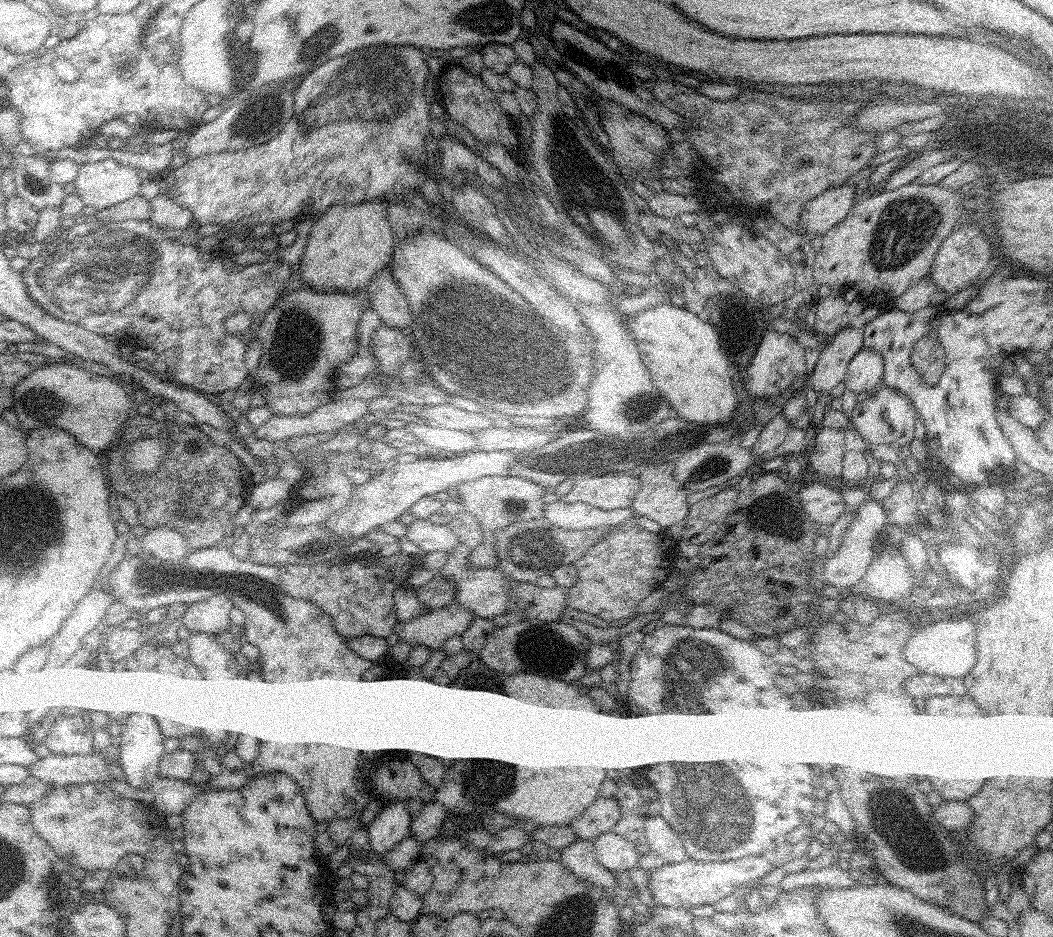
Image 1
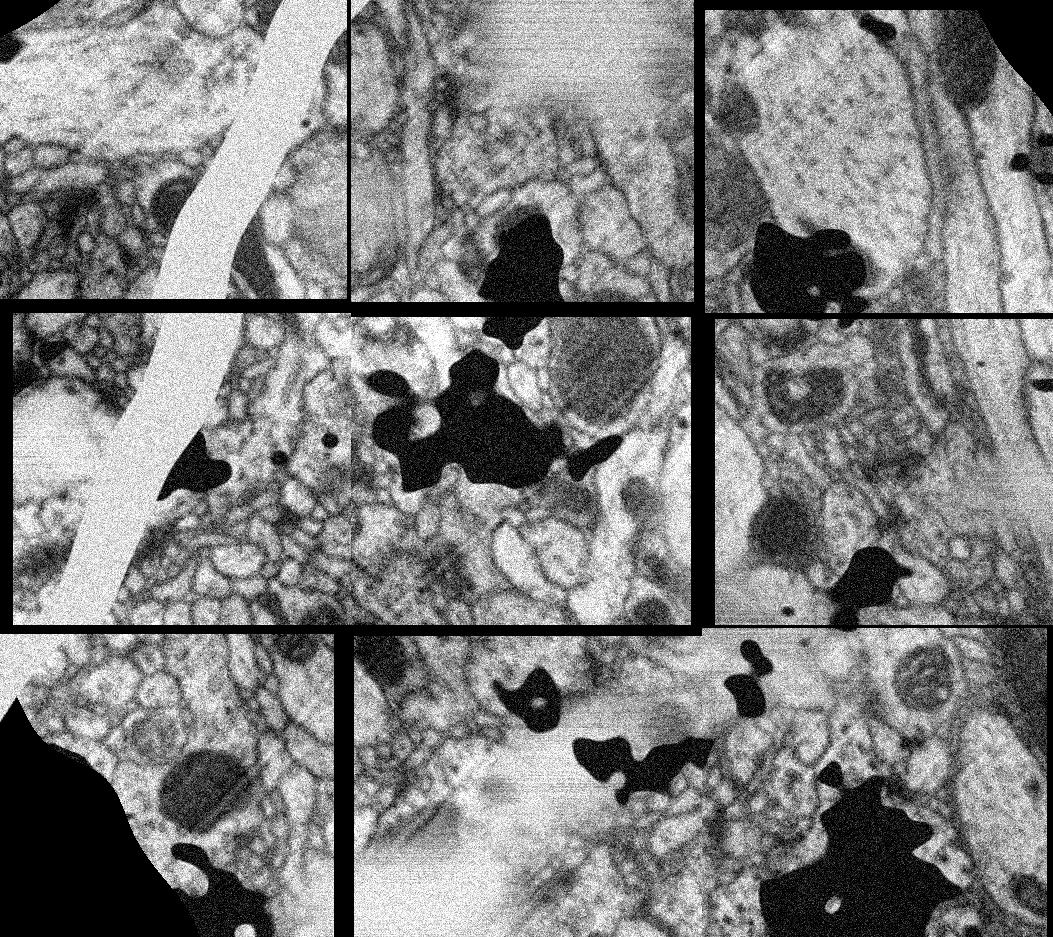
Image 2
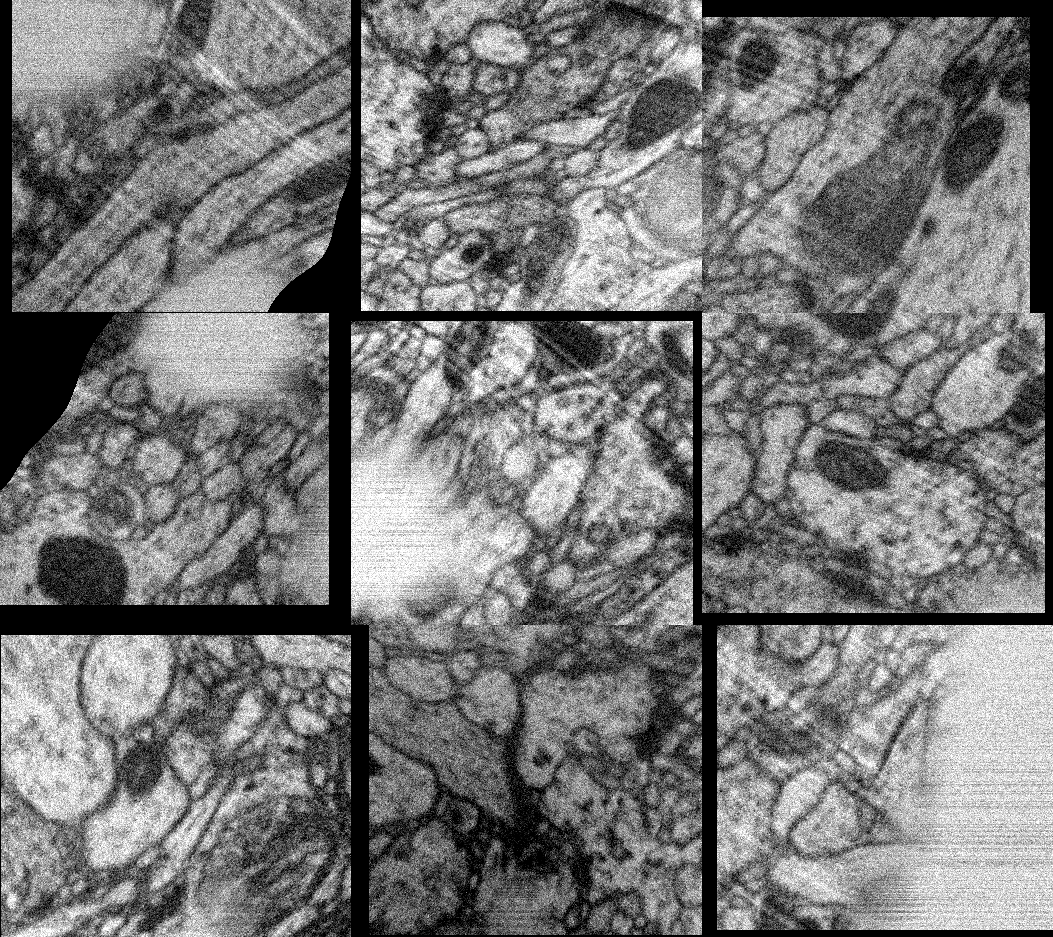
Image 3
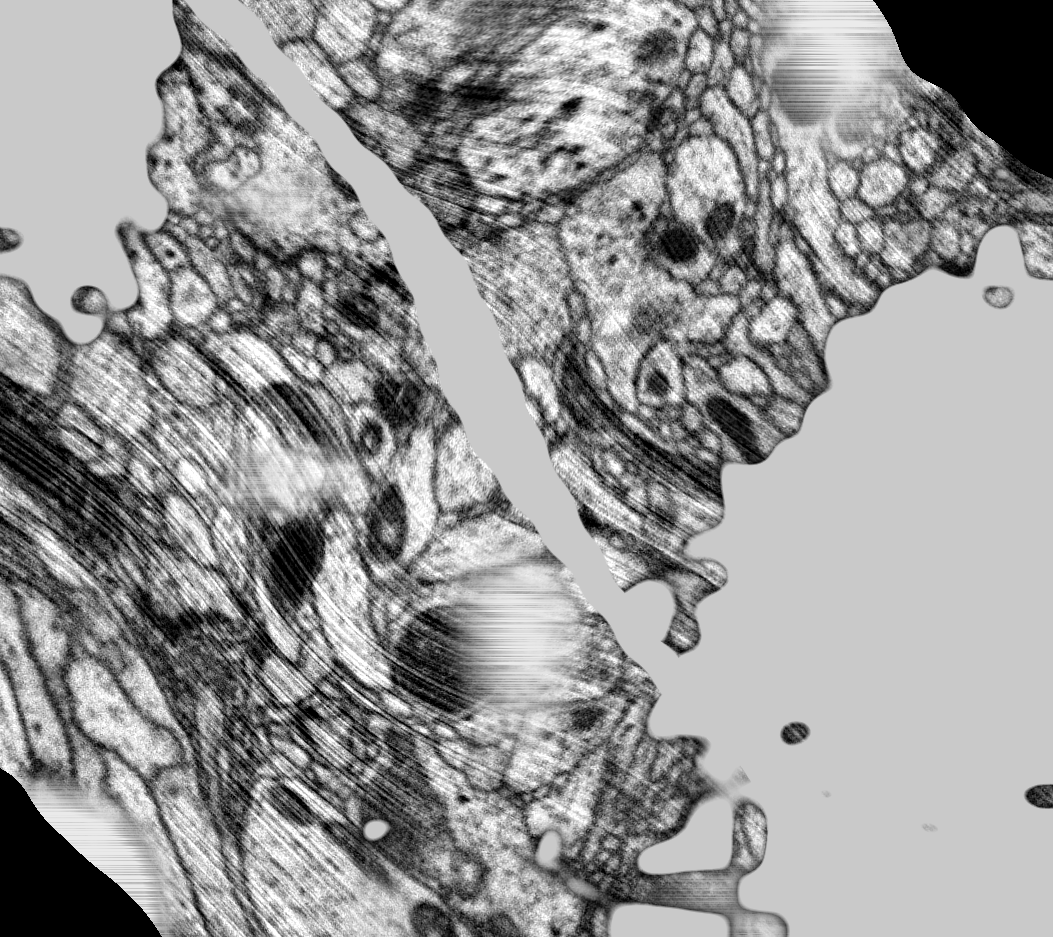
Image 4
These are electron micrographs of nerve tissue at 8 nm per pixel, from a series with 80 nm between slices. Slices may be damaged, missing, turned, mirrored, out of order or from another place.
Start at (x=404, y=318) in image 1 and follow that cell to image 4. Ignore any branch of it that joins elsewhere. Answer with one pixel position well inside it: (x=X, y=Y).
(x=483, y=726)

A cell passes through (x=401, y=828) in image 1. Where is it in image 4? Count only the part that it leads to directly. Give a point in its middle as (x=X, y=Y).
(x=768, y=327)

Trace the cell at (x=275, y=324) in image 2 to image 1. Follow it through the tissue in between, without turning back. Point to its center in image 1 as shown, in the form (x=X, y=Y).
(x=211, y=615)

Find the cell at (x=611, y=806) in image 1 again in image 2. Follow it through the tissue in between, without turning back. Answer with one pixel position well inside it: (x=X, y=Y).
(x=322, y=761)

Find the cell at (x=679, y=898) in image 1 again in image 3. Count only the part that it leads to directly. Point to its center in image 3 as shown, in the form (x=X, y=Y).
(x=783, y=423)

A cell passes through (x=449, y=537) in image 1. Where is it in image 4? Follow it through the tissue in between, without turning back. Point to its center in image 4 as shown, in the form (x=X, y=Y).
(x=630, y=311)

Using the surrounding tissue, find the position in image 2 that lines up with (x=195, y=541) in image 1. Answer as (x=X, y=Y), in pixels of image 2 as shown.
(x=293, y=257)

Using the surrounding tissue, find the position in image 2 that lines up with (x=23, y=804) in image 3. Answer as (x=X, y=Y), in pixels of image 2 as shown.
(x=299, y=156)

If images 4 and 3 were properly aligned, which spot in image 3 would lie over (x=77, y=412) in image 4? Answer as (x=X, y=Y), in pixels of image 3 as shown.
(x=467, y=606)

